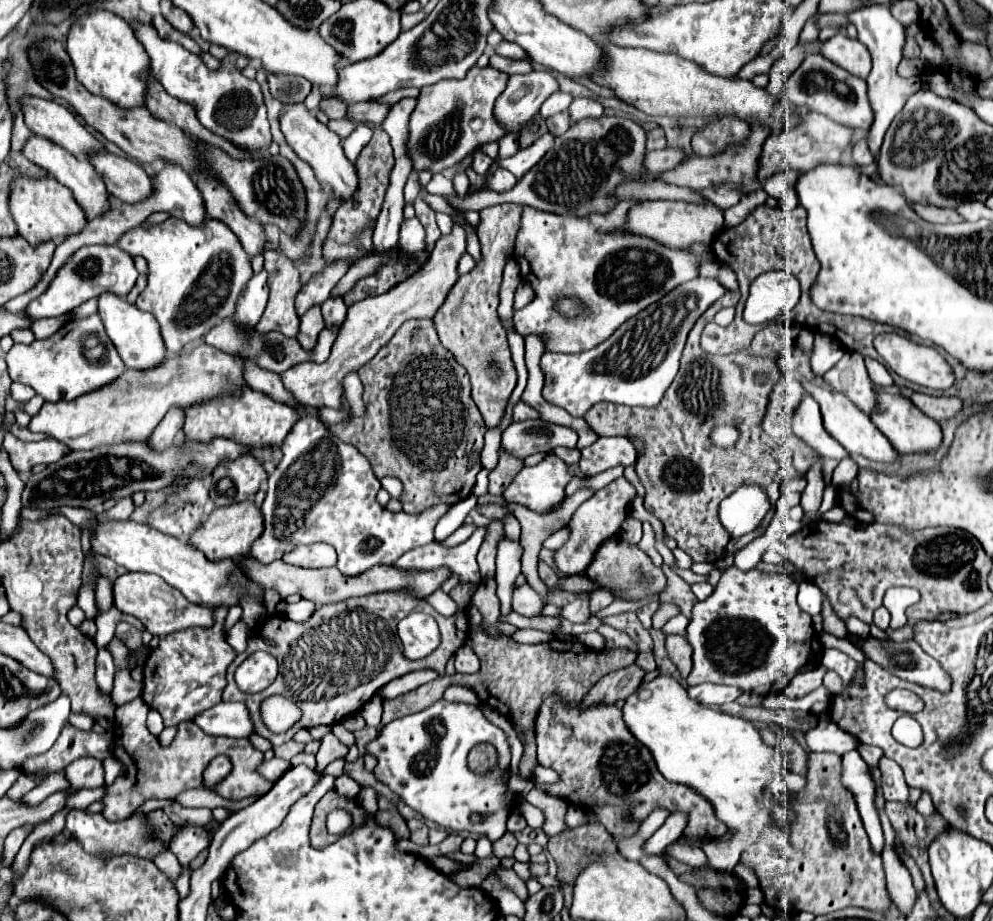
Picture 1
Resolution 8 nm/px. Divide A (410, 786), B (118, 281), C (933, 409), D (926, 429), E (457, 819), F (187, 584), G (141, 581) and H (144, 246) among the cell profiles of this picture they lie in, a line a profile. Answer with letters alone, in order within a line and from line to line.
A E
B
C
D
F
G
H

